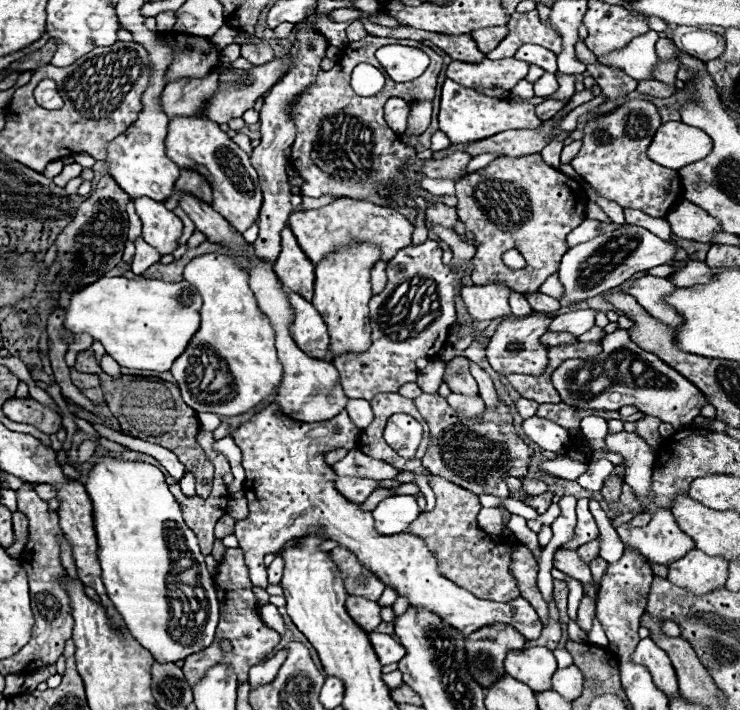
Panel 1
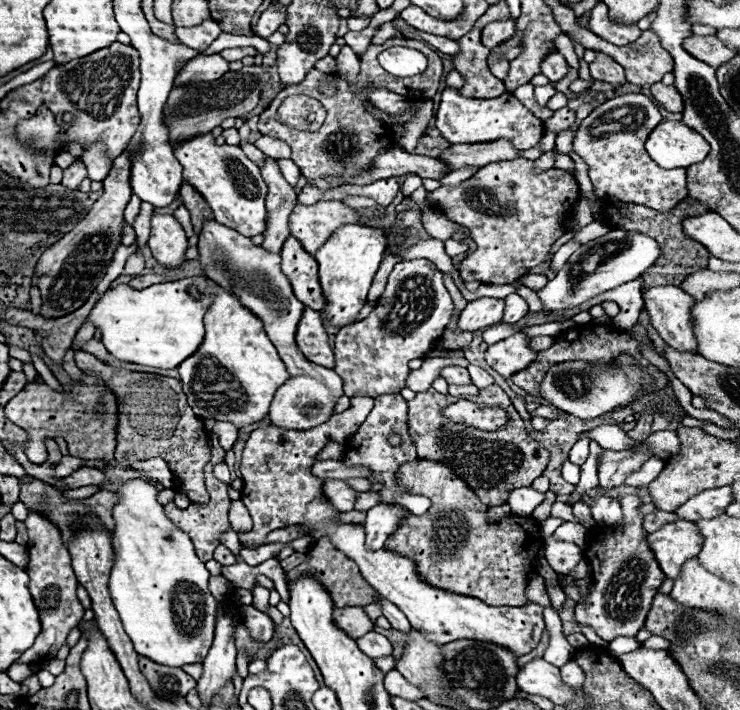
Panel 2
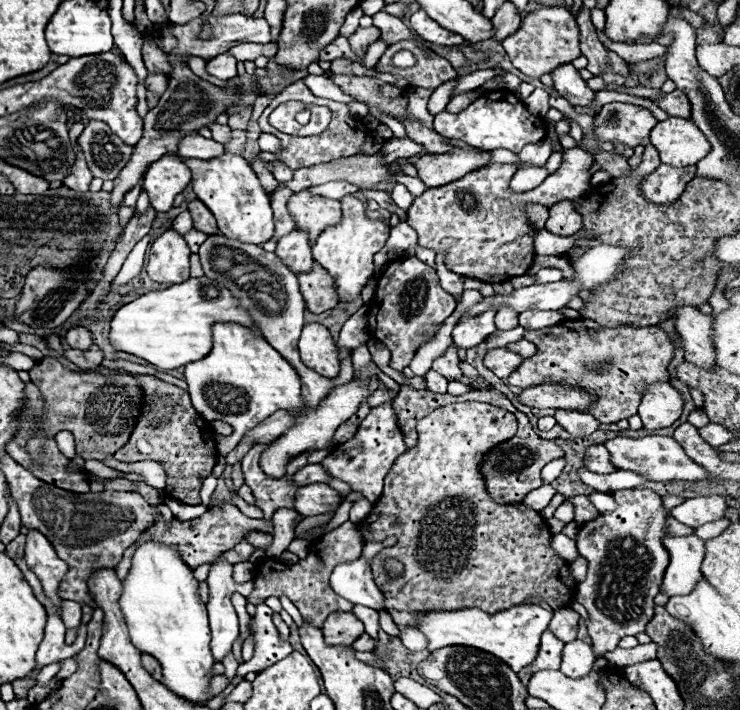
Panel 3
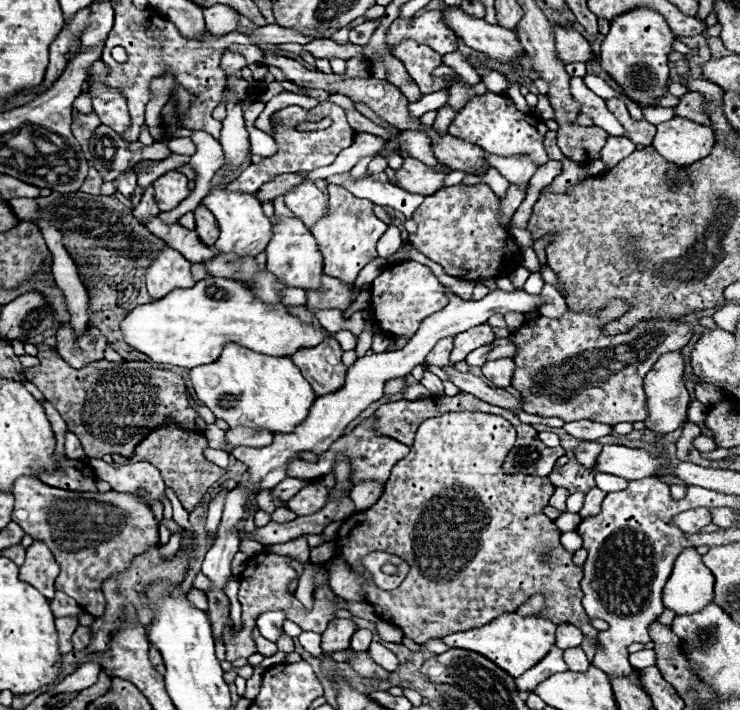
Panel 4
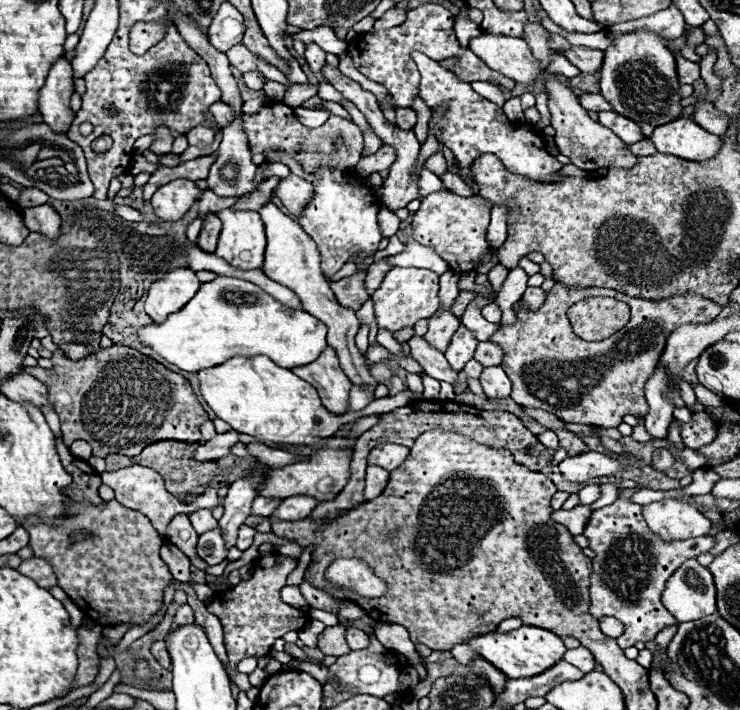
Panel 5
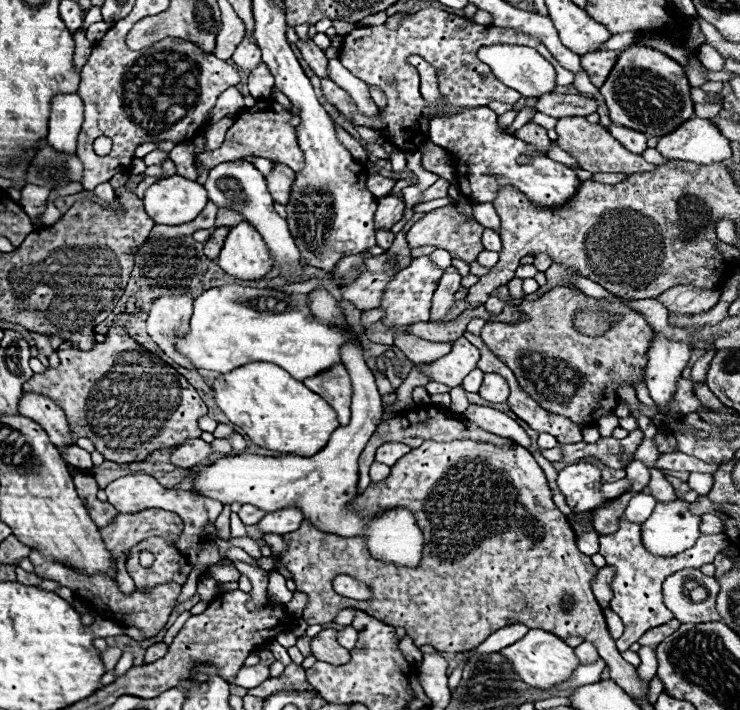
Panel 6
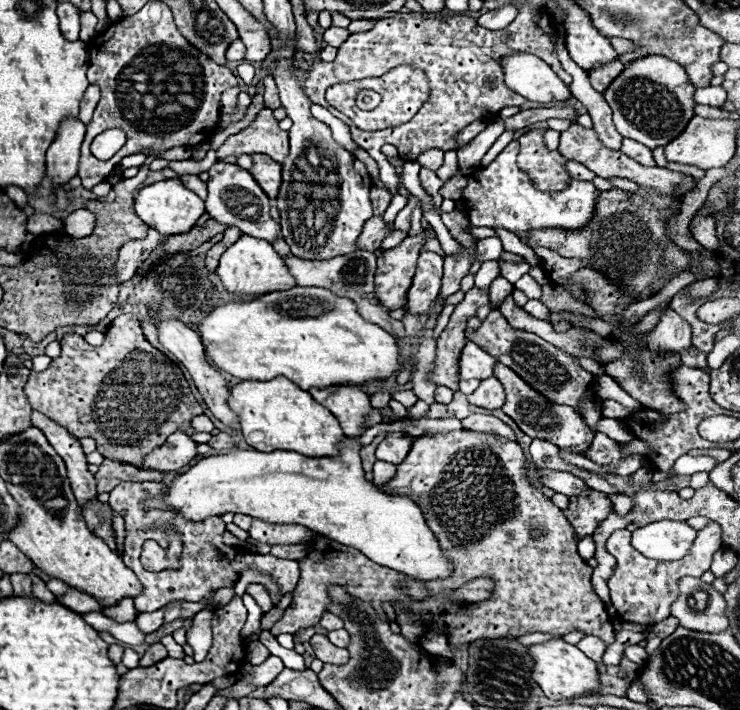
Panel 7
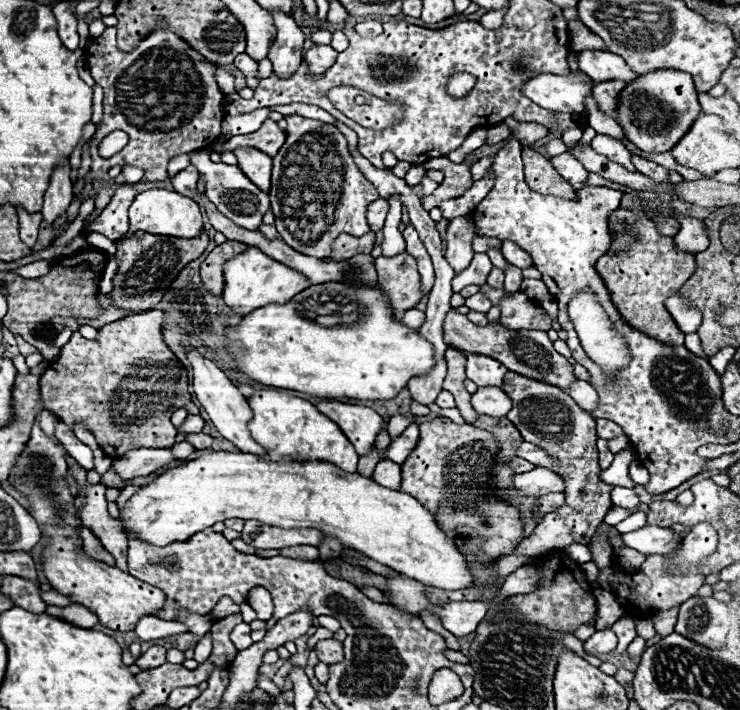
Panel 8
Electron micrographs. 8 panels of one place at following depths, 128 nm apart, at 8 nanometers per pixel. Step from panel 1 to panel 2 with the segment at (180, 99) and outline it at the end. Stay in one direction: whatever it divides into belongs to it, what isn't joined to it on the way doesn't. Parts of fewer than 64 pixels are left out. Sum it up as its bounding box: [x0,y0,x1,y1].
[178,54,230,82]

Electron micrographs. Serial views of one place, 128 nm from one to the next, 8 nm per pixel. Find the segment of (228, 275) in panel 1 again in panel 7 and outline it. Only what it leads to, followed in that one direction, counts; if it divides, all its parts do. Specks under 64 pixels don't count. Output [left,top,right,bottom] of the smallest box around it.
[230,376,344,458]

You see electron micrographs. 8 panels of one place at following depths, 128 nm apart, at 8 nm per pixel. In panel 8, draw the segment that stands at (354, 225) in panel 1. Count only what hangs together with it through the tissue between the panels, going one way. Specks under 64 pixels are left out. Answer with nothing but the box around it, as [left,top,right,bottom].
[236,148,272,192]

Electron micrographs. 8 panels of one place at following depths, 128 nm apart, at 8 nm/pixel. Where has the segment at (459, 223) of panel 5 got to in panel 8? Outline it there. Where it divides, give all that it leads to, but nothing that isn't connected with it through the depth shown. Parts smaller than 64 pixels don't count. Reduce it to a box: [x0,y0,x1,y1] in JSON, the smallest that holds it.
[376,252,422,314]

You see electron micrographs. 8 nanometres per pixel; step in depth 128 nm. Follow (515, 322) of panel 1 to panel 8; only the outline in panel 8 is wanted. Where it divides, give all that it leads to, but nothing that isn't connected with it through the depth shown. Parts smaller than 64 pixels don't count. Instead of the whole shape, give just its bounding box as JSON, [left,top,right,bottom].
[472,388,512,418]

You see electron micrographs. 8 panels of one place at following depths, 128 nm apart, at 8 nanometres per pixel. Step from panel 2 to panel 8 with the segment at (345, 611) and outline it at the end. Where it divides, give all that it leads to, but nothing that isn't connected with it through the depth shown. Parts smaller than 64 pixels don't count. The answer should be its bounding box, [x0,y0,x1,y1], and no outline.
[314,638,344,664]

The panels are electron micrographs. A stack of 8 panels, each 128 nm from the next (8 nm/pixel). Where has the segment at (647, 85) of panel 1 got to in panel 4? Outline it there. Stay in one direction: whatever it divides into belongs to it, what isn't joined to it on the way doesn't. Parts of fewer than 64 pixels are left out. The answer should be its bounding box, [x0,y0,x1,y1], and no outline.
[674,92,710,126]

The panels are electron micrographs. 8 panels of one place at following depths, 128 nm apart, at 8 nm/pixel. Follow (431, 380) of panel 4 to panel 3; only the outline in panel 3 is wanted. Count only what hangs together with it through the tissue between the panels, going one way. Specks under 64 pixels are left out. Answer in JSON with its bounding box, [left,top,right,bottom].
[426,370,446,394]

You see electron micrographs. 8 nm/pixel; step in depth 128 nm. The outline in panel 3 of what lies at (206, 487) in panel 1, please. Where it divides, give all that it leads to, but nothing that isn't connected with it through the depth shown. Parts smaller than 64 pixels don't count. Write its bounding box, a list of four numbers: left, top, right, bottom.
[60,338,218,506]

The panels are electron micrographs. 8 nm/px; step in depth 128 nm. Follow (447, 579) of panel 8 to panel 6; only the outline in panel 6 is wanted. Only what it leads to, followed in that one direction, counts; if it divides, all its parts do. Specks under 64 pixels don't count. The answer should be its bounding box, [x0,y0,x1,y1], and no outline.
[192,344,424,568]

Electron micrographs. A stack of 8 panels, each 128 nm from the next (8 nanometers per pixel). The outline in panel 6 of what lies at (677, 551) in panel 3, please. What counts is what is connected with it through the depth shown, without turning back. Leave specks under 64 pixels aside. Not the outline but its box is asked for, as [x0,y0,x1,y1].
[664,568,720,624]

